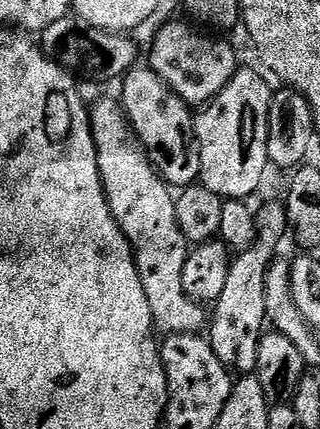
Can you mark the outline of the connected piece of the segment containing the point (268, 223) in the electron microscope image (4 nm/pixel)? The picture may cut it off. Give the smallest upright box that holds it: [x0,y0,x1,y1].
[209,205,288,376]

